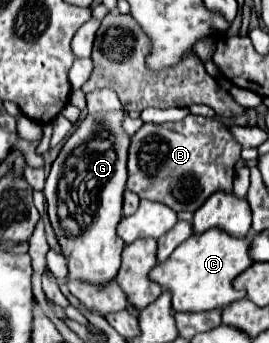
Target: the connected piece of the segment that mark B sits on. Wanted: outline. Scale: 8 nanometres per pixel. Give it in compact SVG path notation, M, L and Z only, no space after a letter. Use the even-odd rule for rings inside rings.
M185 116L181 122L165 122L165 124L143 124L133 136L129 146L129 160L127 160L127 188L135 192L139 198L155 200L169 206L175 212L189 210L195 212L203 206L203 202L217 190L231 192L233 178L235 178L235 164L239 162L241 146L233 140L229 127L215 118L203 116Z

